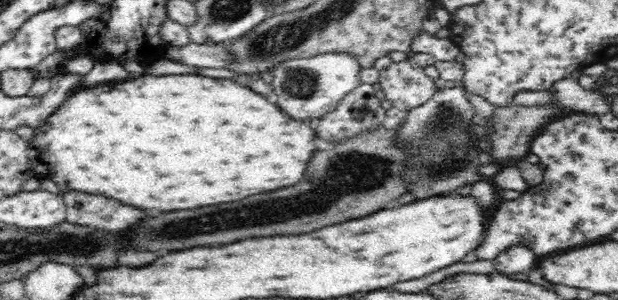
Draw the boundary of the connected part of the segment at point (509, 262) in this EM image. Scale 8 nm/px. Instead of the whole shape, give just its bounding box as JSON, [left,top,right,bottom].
[492,246,539,275]

